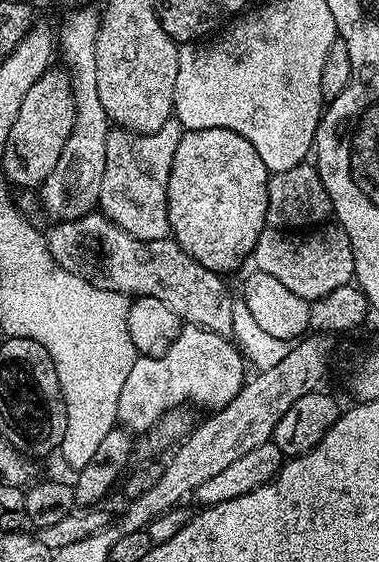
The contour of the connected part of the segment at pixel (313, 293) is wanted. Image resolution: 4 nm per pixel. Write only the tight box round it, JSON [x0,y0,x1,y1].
[254,222,355,301]

